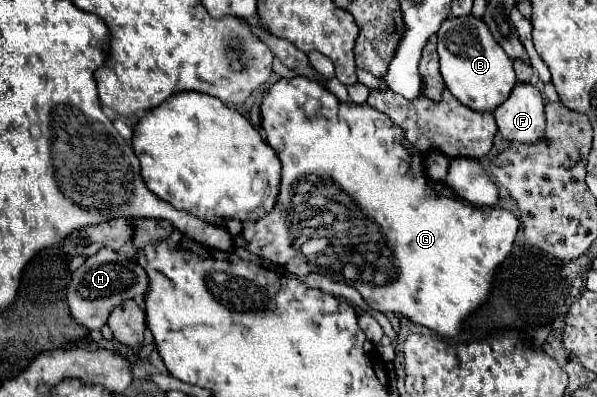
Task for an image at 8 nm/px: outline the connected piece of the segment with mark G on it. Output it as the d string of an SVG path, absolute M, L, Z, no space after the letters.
M296 76L290 80L280 78L268 90L264 104L262 104L262 128L268 134L268 138L266 138L268 144L272 144L272 148L276 150L276 154L282 162L282 184L280 184L278 202L270 214L266 214L264 218L260 218L256 222L244 222L242 236L248 242L246 248L252 254L258 254L260 258L270 260L272 264L284 266L288 272L294 272L298 276L318 272L334 282L344 282L348 286L354 286L372 310L380 310L386 314L388 312L402 314L408 320L430 328L438 336L458 336L462 332L464 320L470 318L484 304L488 304L496 268L512 252L514 240L516 240L516 234L520 228L520 220L516 218L514 212L508 212L502 208L476 208L476 206L468 204L466 200L452 200L452 198L446 198L446 196L434 192L428 186L428 176L426 176L422 164L414 164L414 156L412 156L412 150L408 148L408 140L404 140L404 132L400 132L400 128L396 128L396 124L392 124L392 120L388 120L388 116L368 108L368 104L342 104L322 84L308 80L308 78L302 78L302 76Z

